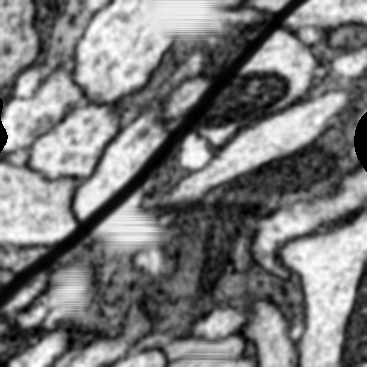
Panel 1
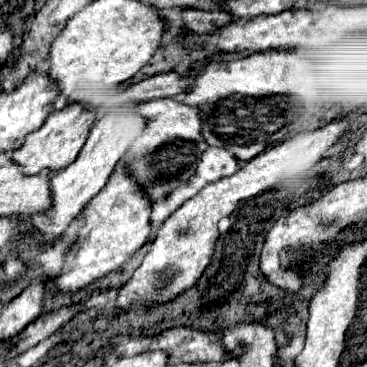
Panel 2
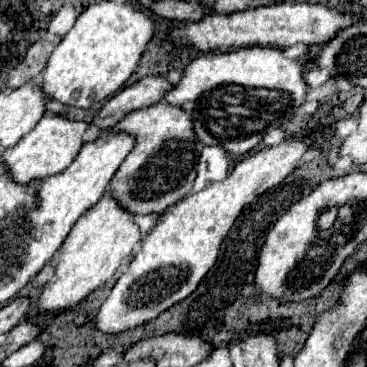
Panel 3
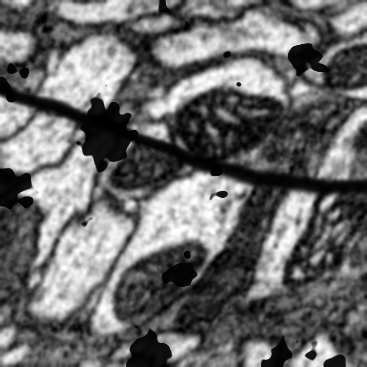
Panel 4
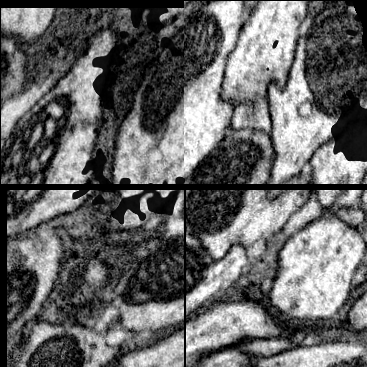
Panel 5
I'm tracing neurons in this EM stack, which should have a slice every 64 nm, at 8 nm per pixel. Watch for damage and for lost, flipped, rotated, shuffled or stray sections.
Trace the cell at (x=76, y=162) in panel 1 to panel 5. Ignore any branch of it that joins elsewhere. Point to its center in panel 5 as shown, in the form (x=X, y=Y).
(x=337, y=167)

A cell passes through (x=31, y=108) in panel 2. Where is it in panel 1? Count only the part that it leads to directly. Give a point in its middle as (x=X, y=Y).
(x=21, y=121)

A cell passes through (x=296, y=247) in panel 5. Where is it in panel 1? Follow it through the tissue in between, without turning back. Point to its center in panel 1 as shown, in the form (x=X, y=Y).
(x=121, y=48)

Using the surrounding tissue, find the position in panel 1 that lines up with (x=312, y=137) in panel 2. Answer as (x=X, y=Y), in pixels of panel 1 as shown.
(x=292, y=118)

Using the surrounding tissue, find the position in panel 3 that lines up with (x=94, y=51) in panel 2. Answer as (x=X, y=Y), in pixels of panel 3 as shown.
(x=95, y=50)

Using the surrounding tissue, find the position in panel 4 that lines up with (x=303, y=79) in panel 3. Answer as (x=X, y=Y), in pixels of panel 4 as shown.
(x=296, y=87)

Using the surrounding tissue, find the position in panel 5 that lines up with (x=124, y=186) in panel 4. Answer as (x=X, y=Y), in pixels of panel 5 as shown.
(x=236, y=148)

